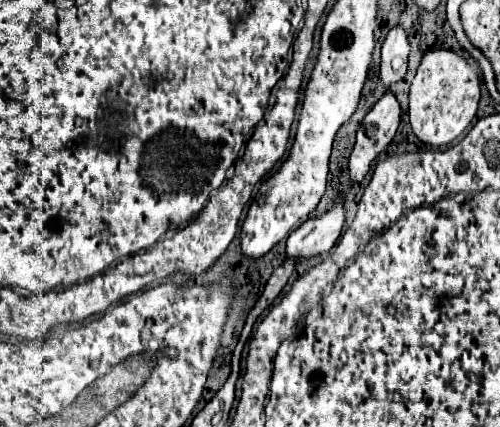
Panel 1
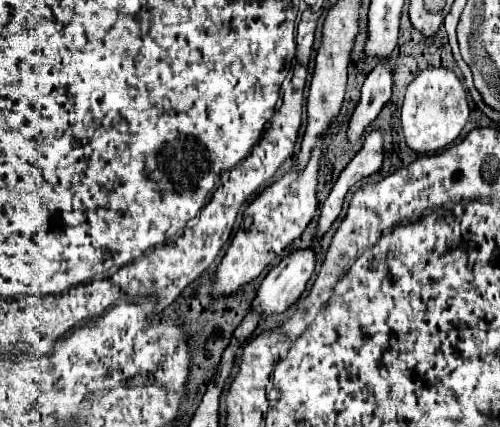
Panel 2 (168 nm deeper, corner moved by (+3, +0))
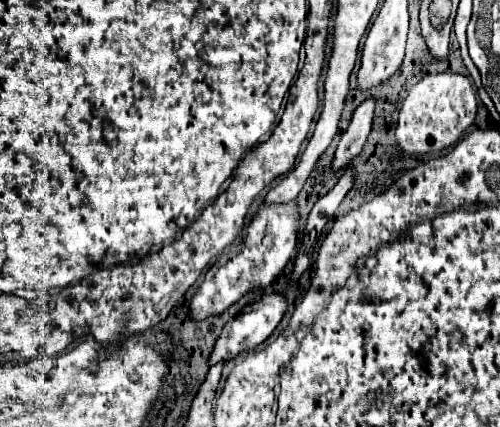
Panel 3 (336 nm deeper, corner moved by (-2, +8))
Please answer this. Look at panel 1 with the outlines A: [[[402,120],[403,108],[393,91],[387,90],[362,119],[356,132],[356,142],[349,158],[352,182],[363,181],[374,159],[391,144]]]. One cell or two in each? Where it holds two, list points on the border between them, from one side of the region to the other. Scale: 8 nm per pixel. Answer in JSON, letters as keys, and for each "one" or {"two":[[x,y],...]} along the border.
{"A":"one"}

